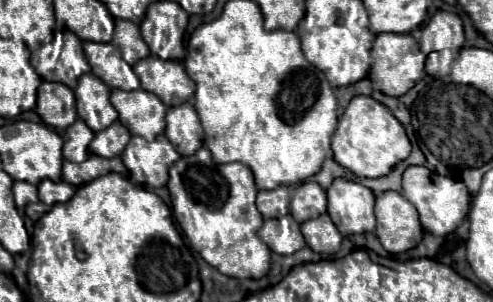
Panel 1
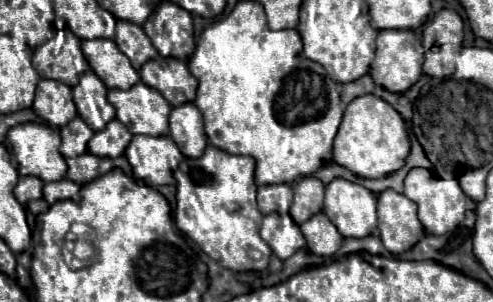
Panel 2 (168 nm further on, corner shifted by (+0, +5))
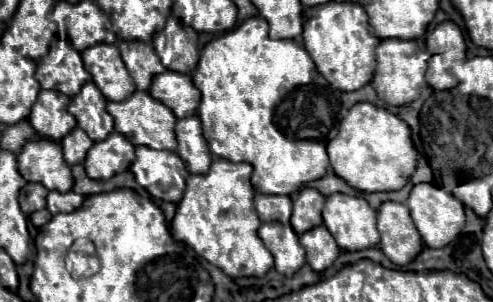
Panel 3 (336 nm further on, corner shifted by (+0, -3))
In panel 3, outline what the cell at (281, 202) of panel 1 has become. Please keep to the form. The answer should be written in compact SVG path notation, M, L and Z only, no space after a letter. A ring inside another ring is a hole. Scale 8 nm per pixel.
M255 194L255 208L261 222L289 224L293 204L288 195Z

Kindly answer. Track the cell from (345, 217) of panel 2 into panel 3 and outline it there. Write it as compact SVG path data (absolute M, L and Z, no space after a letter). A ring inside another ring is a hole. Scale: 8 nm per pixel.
M331 194L323 208L323 224L329 228L341 250L365 250L379 244L375 210L365 198Z

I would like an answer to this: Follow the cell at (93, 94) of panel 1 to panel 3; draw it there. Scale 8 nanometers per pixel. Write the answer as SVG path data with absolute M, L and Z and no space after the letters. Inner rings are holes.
M87 82L81 92L71 98L69 112L73 112L77 126L85 130L93 142L105 140L113 132L113 116L105 106L107 100L93 82Z

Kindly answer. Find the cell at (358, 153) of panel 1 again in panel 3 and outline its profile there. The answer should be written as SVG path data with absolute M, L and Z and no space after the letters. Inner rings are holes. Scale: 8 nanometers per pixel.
M369 102L355 104L347 112L339 134L327 144L327 154L335 174L361 192L401 190L417 166L417 150L413 148L409 126L395 114Z

